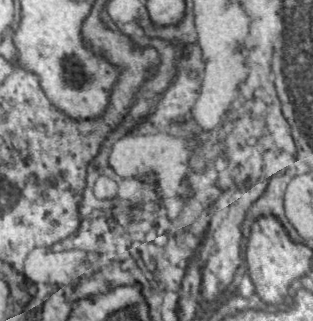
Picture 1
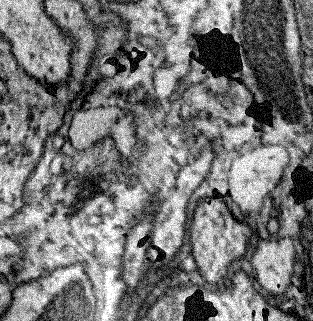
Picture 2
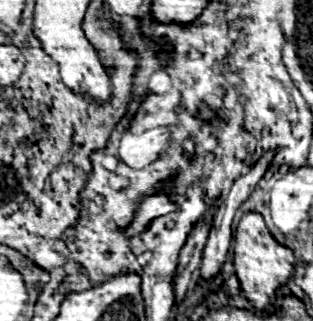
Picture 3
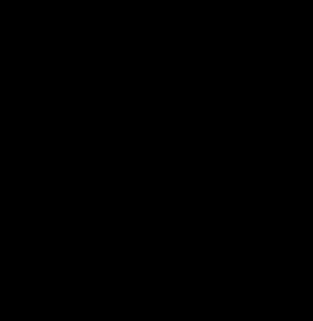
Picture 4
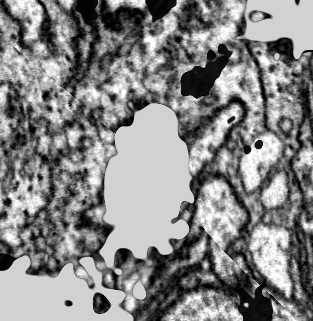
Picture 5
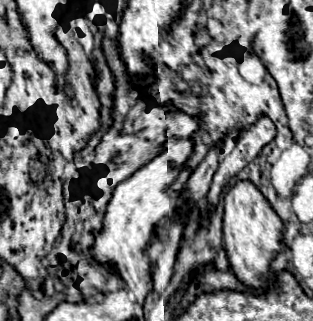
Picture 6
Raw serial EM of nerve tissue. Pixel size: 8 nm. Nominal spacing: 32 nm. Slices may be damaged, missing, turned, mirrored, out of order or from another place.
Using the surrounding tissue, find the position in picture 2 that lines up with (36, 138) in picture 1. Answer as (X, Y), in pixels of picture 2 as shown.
(8, 111)

